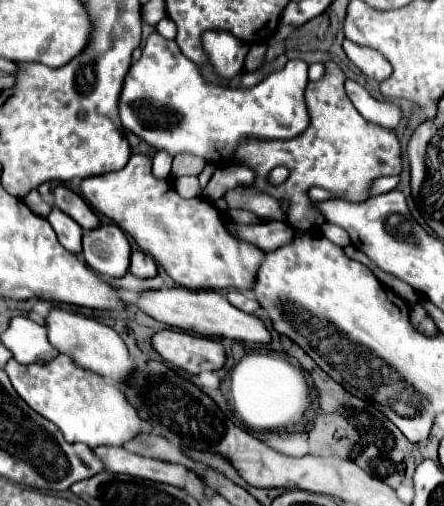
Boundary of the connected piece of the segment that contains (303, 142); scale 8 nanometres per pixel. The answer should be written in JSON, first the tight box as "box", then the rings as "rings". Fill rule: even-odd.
{"box":[231,62,401,230],"rings":[[[327,62],[325,78],[309,82],[305,88],[309,128],[303,134],[291,140],[243,138],[231,156],[235,164],[243,164],[255,172],[253,190],[265,192],[279,202],[289,202],[287,220],[293,228],[309,230],[325,222],[325,216],[309,198],[309,188],[319,186],[333,192],[337,198],[364,202],[369,199],[369,184],[373,178],[401,172],[401,148],[397,136],[391,130],[369,124],[347,98],[343,82],[343,72],[333,62]],[[275,166],[287,166],[291,172],[287,182],[281,186],[271,186],[267,182],[267,174]]]}

